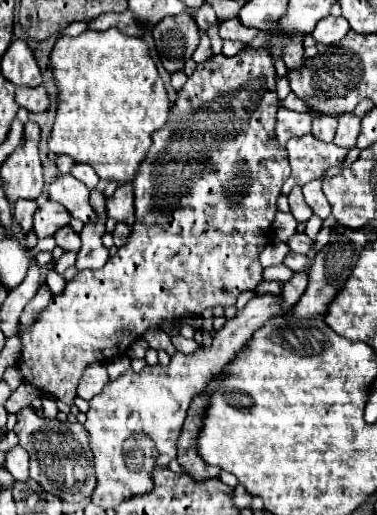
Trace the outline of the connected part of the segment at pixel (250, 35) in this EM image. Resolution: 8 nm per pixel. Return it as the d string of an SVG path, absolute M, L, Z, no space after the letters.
M231 18L231 20L225 20L219 24L219 34L223 40L243 40L243 42L251 44L257 38L259 30L241 26L239 18Z

